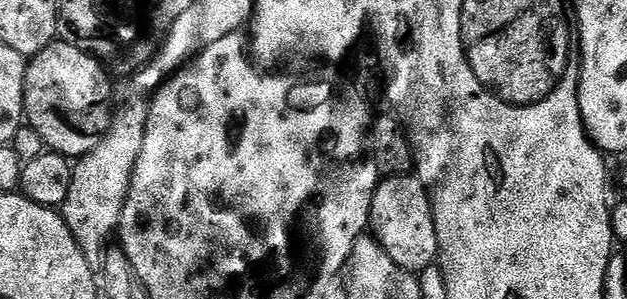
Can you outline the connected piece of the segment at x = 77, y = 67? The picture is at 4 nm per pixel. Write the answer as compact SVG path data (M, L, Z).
M57 39L27 61L23 96L25 121L41 135L50 152L61 153L68 159L84 157L109 131L113 116L111 77L103 68L100 58L70 45L65 39Z

